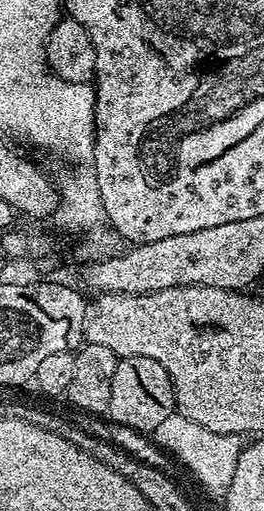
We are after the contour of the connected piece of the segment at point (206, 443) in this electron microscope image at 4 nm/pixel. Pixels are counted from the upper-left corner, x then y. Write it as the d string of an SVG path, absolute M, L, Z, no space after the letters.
M174 413L169 420L157 424L153 432L155 442L163 450L168 450L201 485L213 493L222 495L233 480L233 471L237 468L237 456L241 449L241 438L237 434L218 434L193 424L184 414Z

